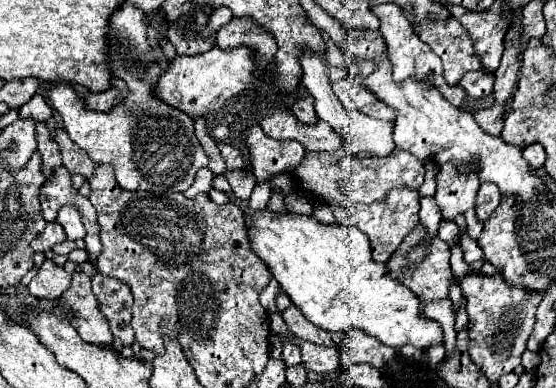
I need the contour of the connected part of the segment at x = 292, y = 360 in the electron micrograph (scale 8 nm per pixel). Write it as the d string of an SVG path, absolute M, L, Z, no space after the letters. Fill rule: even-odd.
M285 343L281 355L283 355L283 363L285 363L287 367L301 365L301 351L299 351L297 345L293 345L293 343Z

